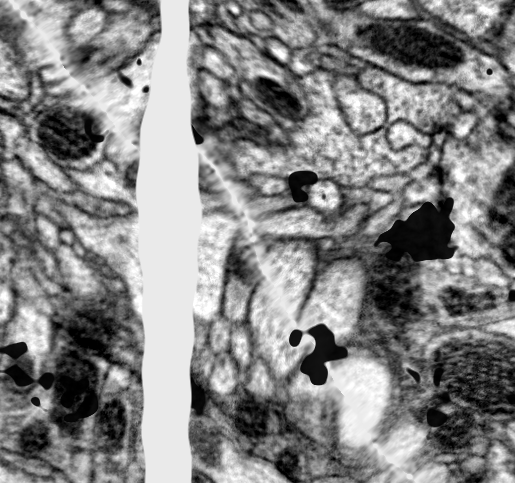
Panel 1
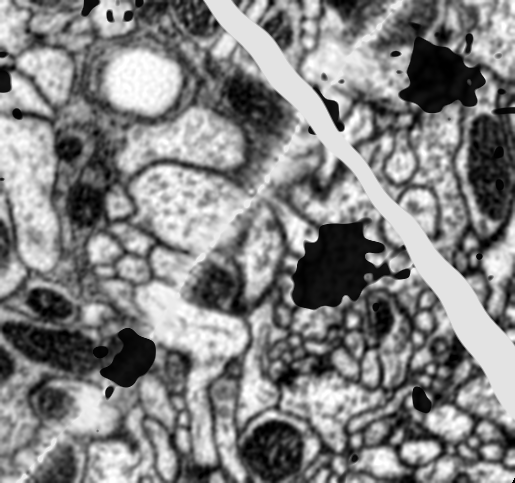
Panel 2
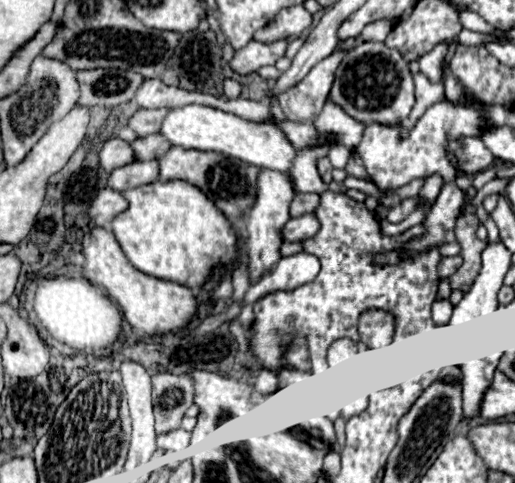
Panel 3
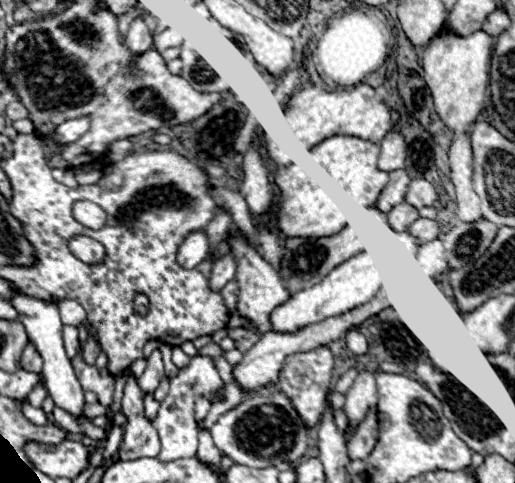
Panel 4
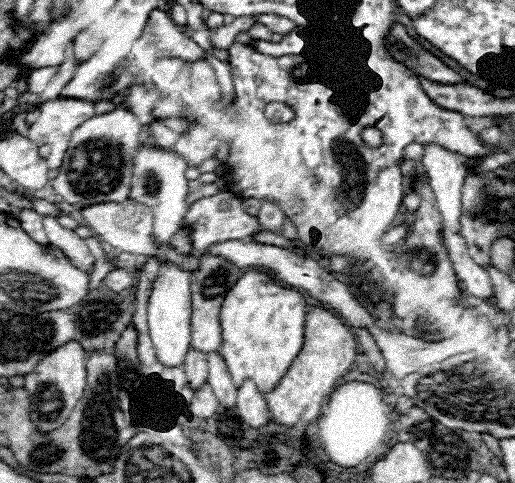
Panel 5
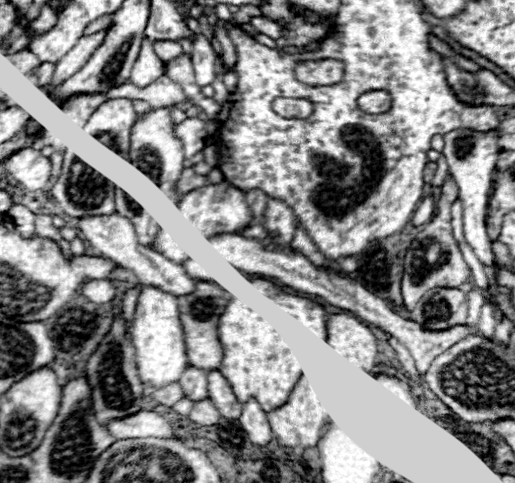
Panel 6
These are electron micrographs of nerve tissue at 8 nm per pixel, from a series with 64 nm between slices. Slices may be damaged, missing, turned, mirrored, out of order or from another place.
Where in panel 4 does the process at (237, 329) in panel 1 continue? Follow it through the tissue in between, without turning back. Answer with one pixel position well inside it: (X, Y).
(392, 193)

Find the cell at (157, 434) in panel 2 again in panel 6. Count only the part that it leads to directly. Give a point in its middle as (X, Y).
(24, 220)

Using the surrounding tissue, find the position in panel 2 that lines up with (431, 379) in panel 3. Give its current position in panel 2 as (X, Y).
(465, 212)

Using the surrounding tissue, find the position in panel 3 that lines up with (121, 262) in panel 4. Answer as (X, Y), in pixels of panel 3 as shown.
(360, 302)

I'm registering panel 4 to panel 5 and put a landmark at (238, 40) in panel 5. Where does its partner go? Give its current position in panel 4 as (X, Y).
(104, 372)

